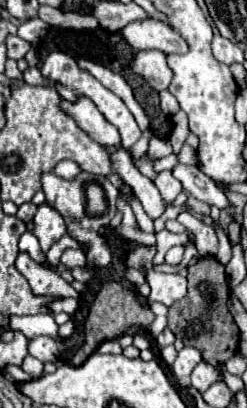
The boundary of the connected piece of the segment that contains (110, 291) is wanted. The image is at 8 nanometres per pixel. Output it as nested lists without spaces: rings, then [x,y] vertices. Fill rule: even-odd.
[[[116,281],[106,283],[106,285],[98,291],[98,295],[96,295],[92,307],[90,307],[90,313],[88,313],[88,319],[86,319],[86,341],[84,341],[84,345],[76,351],[76,355],[72,357],[72,365],[74,365],[74,367],[82,365],[106,339],[118,339],[120,335],[126,333],[128,327],[132,327],[132,325],[148,327],[148,325],[152,323],[152,317],[154,317],[154,315],[152,315],[150,307],[140,305],[130,289],[122,287],[122,285],[116,283]]]

